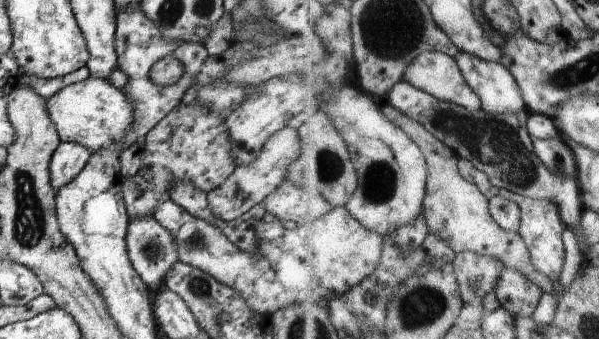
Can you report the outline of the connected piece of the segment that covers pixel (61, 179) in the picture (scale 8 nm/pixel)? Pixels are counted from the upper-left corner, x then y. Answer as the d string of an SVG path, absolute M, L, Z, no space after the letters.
M61 141L49 163L53 188L58 191L63 185L74 179L87 164L90 154L91 151L85 145Z

